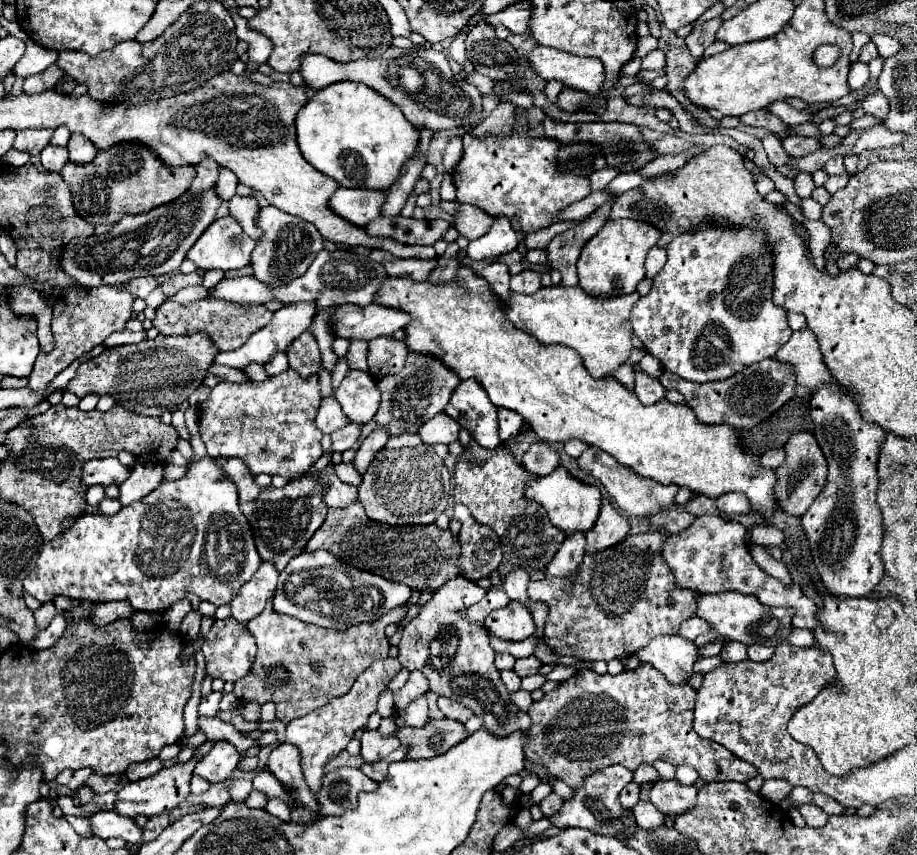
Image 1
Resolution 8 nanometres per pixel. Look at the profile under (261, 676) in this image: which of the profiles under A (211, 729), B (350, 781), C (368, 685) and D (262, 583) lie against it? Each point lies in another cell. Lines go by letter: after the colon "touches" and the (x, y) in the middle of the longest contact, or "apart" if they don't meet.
A: apart
B: apart
C: touches (338, 695)
D: touches (260, 612)

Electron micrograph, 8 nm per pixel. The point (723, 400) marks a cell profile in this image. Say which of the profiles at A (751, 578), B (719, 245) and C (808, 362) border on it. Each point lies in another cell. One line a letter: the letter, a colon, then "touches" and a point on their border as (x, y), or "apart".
A: apart
B: touches (717, 379)
C: touches (793, 370)

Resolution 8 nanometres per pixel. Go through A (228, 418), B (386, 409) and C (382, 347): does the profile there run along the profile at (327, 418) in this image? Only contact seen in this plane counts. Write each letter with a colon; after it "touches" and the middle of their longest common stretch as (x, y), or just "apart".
A: touches (314, 418)
B: apart
C: apart

